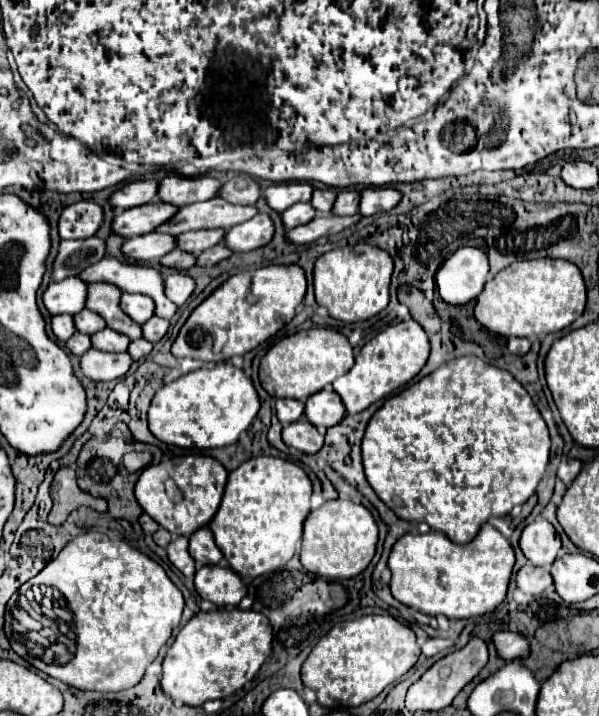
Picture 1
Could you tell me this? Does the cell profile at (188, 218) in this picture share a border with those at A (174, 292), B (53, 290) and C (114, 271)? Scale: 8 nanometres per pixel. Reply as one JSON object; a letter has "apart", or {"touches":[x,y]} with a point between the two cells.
{"A":"apart","B":"apart","C":"apart"}

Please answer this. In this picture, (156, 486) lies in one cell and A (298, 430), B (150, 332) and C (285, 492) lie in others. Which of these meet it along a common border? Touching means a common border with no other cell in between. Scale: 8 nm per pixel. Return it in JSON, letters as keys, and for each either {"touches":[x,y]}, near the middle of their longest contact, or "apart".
{"A":"apart","B":"apart","C":{"touches":[221,499]}}

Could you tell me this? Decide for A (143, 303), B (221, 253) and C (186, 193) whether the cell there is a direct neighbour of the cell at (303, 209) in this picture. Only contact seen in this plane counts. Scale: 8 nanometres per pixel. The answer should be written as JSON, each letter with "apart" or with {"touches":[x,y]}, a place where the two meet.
{"A":"apart","B":"apart","C":"apart"}

